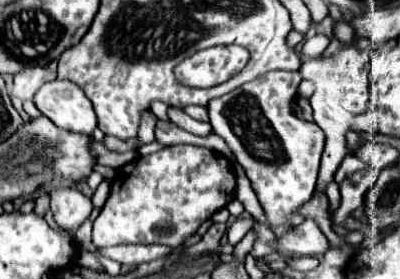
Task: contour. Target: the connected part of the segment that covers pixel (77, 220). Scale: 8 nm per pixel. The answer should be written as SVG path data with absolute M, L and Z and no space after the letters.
M56 188L50 194L50 208L58 226L78 230L78 226L90 216L92 202L76 188Z

